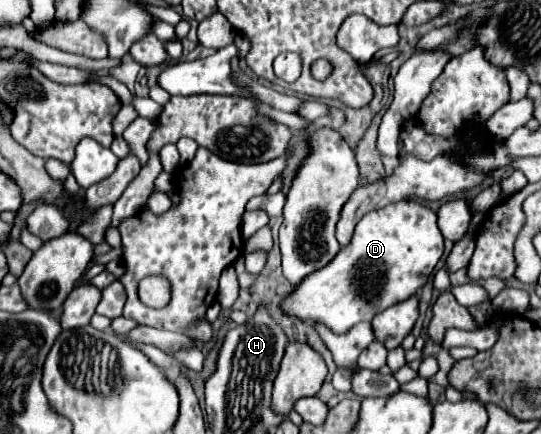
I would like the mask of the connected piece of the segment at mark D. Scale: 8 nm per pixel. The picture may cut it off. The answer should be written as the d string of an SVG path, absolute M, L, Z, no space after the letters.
M407 200L373 210L361 218L351 242L327 266L305 276L279 302L279 310L313 326L325 324L333 334L345 334L355 324L415 296L441 254L443 236L437 228L437 216L429 208Z

